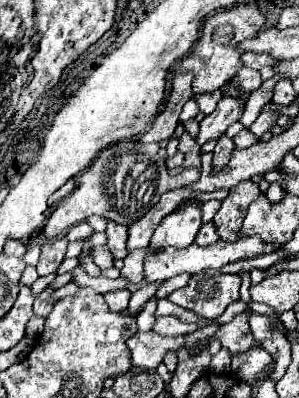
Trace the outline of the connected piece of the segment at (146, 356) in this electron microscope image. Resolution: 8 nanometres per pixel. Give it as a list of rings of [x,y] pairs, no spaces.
[[[137,332],[127,340],[131,350],[131,362],[139,368],[155,370],[167,352],[177,352],[185,348],[185,336],[159,336],[155,332]]]

